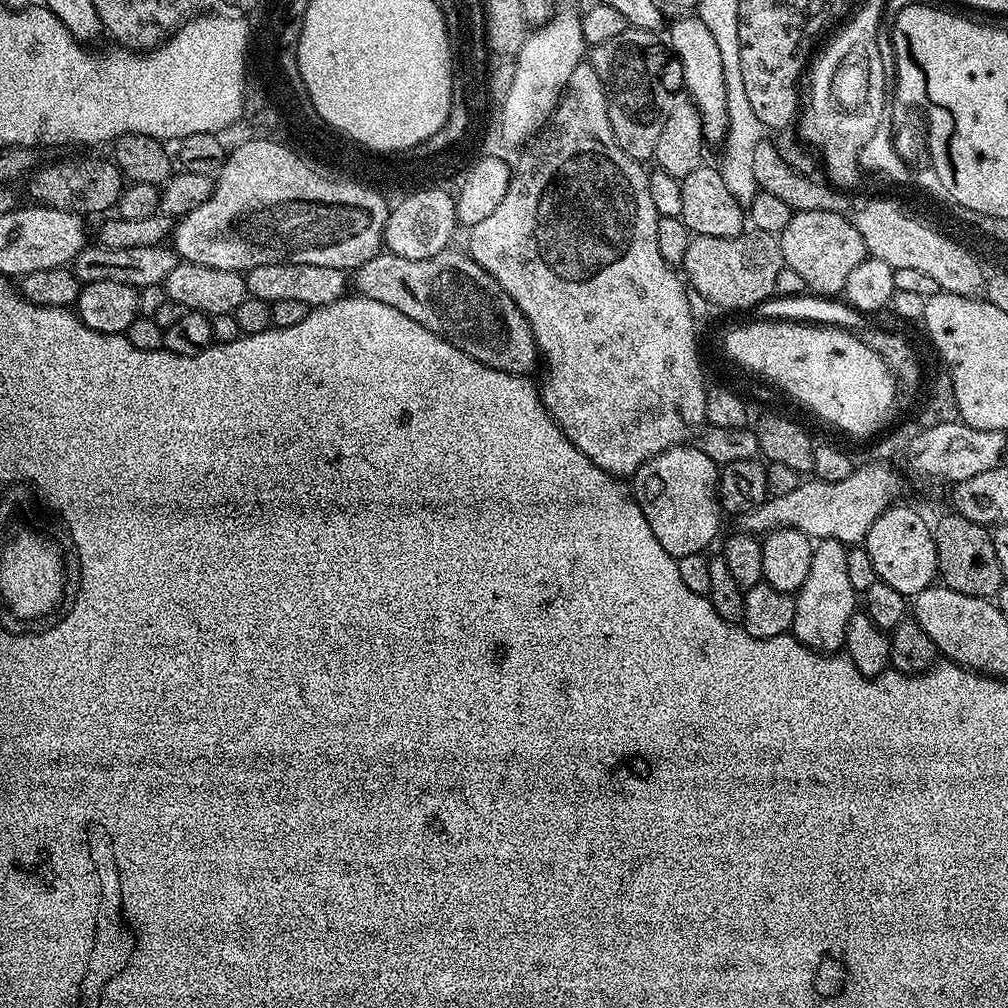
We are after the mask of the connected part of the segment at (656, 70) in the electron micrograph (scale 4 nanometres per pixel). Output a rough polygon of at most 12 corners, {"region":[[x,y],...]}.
{"region":[[661,37],[595,45],[616,145],[655,157],[670,99]]}

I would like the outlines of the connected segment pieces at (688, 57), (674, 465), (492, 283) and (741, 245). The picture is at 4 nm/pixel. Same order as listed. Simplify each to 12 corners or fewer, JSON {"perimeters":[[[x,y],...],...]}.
{"perimeters":[[[692,14],[667,29],[705,141],[728,133],[722,54]],[[667,448],[630,480],[654,538],[677,558],[720,532],[718,466]],[[381,250],[355,291],[515,376],[538,364],[514,298],[467,251]],[[693,235],[682,272],[709,305],[776,292],[779,239]]]}

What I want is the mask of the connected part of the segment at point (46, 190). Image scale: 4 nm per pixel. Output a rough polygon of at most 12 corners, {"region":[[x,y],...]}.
{"region":[[111,159],[37,167],[29,194],[91,218],[126,187]]}

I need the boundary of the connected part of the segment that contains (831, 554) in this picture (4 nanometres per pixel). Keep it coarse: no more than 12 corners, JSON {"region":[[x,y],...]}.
{"region":[[848,548],[812,549],[791,635],[839,653],[858,611]]}

